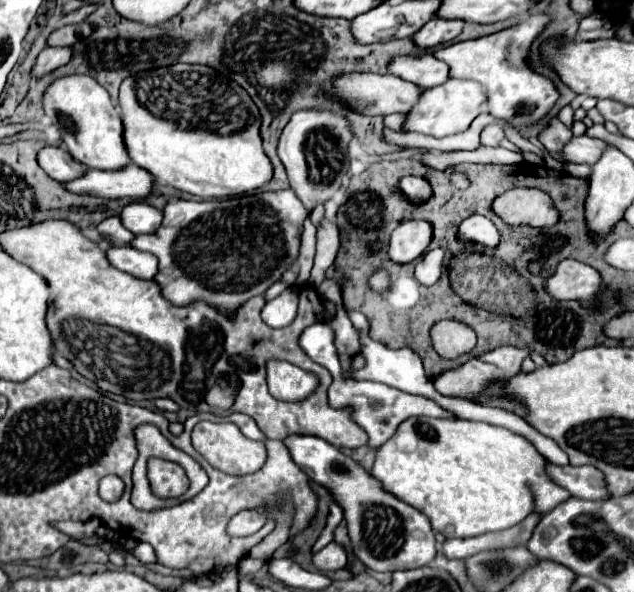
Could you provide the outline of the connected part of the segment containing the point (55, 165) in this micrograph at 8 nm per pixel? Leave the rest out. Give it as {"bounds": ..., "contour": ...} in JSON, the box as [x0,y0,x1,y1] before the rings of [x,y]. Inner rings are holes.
{"bounds":[38,147,88,183],"contour":[[[44,147],[38,153],[38,163],[58,183],[70,183],[88,173],[88,167],[82,167],[82,163],[76,163],[64,147]]]}

